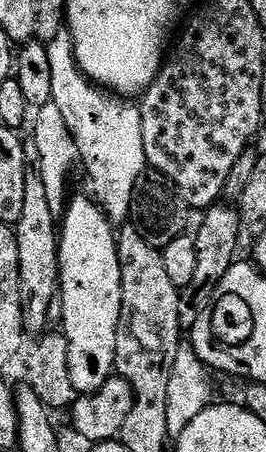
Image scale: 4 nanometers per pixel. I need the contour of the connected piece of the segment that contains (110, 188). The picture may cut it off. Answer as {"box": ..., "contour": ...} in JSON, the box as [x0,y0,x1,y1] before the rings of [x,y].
{"box":[47,27,148,224],"contour":[[[62,27],[47,46],[52,102],[61,109],[70,128],[82,169],[85,169],[92,183],[91,194],[112,224],[125,224],[132,212],[134,187],[148,169],[145,141],[142,139],[143,110],[137,104],[101,89],[84,76],[76,62],[72,35],[67,28]]]}

